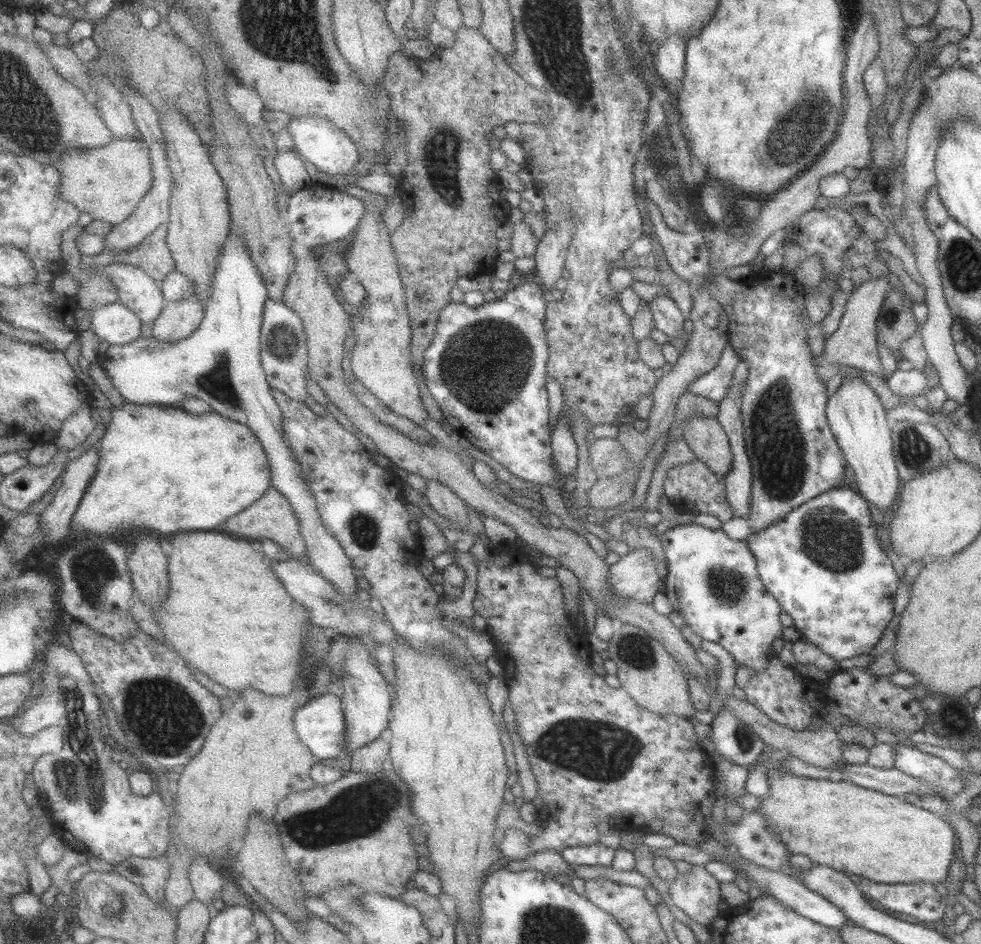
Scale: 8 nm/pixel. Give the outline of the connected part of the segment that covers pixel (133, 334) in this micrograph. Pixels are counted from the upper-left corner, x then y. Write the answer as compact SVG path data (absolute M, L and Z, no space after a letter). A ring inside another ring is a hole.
M120 301L88 310L95 318L93 331L111 345L131 344L141 338L143 320Z

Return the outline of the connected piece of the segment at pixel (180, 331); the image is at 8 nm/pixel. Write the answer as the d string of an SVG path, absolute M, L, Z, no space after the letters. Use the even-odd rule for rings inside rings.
M196 296L169 304L154 323L154 338L174 344L191 338L203 326L206 315L207 306Z

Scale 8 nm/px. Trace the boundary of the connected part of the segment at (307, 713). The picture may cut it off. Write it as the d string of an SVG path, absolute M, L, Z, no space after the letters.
M326 693L313 698L296 713L296 730L304 743L308 744L308 747L312 749L317 759L333 762L346 755L348 723L343 706L342 696L338 697L334 694Z

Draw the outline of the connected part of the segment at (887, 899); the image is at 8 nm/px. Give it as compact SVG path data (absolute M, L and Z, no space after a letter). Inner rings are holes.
M863 879L860 884L863 896L885 909L916 916L918 920L934 922L946 914L947 901L930 882L912 884L880 884Z

